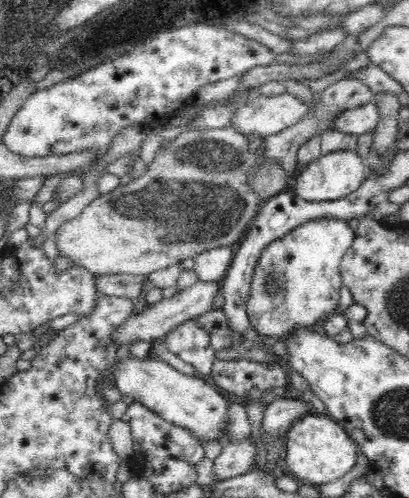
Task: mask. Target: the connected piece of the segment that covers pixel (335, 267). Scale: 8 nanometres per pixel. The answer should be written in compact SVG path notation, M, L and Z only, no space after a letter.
M324 218L302 224L262 251L247 300L247 315L255 332L271 341L283 339L296 328L313 327L324 314L338 306L343 286L341 262L355 240L348 221Z

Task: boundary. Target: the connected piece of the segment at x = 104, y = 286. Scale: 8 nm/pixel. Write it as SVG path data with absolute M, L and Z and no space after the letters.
M103 274L95 278L96 290L100 295L131 298L136 301L144 286L144 275Z

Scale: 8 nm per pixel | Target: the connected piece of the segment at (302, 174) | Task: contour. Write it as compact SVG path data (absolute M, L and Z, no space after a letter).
M337 151L323 155L298 171L291 190L308 202L338 200L354 192L367 177L362 157L355 151Z

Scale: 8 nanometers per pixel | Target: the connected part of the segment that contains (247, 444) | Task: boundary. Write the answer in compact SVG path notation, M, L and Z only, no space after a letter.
M252 437L222 446L221 453L213 460L213 472L220 481L246 474L254 466L254 460L258 456L258 448Z

